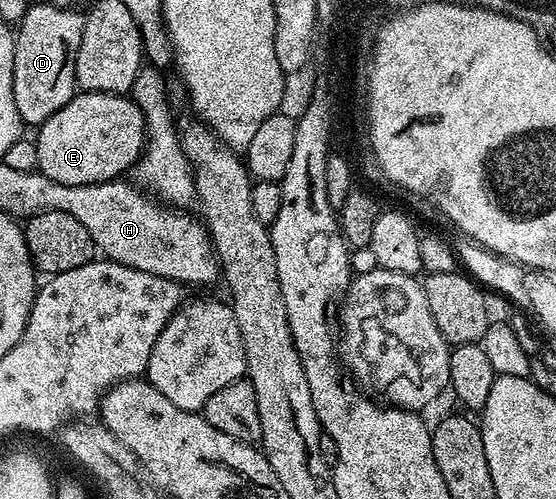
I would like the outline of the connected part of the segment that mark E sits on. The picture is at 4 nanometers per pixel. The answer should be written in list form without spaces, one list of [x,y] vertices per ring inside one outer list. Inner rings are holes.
[[[78,92],[36,130],[37,169],[68,185],[116,181],[132,170],[144,149],[144,117],[137,102],[119,93]]]

